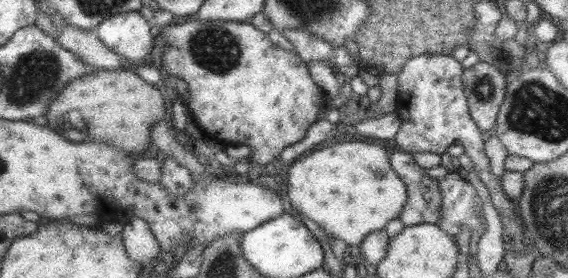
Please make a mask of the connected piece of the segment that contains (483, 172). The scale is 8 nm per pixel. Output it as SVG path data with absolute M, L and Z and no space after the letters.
M420 54L409 57L397 73L398 107L400 126L395 134L396 145L404 152L446 151L448 145L459 144L472 162L477 179L488 190L491 206L502 222L502 238L505 252L520 252L526 243L521 227L515 218L515 209L504 193L501 181L490 173L488 157L483 152L481 132L470 118L468 105L461 86L463 67L450 55Z

